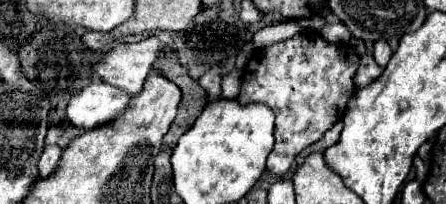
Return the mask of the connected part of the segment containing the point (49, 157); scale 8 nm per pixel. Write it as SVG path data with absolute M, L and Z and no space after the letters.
M47 145L45 147L45 151L43 151L41 159L39 159L39 173L41 173L41 177L49 177L57 169L61 155L63 155L61 147L57 147L57 145Z

